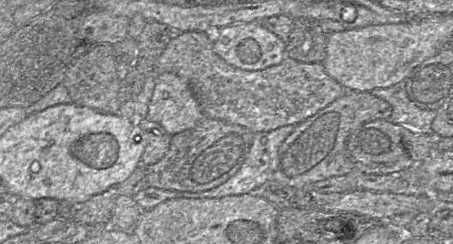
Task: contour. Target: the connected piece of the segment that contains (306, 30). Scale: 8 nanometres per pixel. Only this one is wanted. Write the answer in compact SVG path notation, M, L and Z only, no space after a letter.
M294 19L286 44L286 56L303 63L323 63L328 35L322 32L316 20Z

